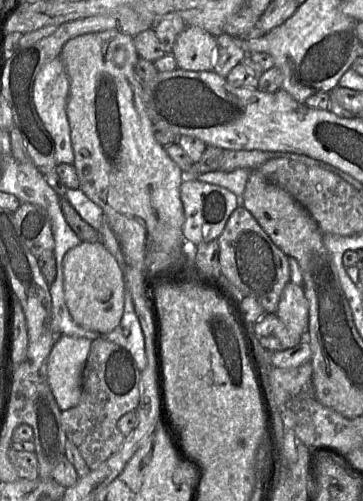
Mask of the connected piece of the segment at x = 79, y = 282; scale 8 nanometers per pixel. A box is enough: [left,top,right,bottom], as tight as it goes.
[64,242,125,333]

